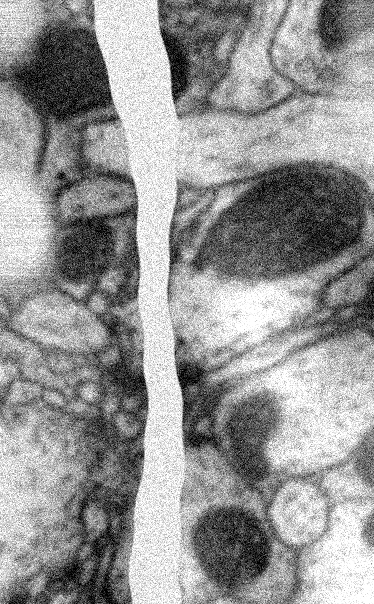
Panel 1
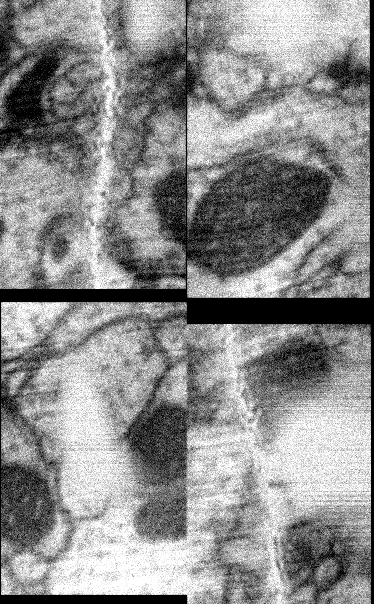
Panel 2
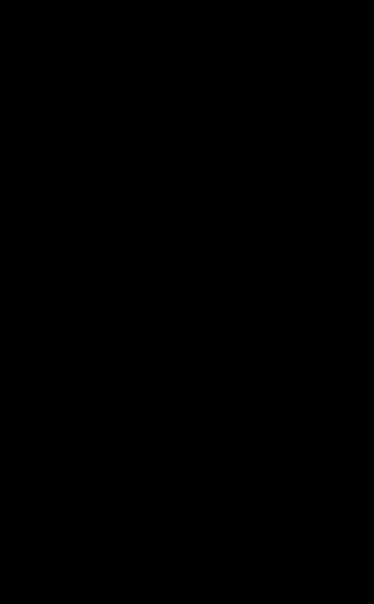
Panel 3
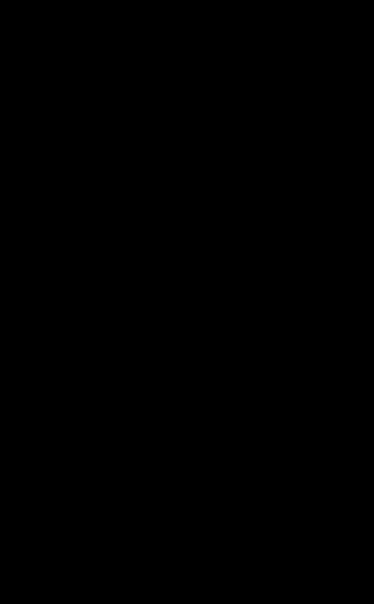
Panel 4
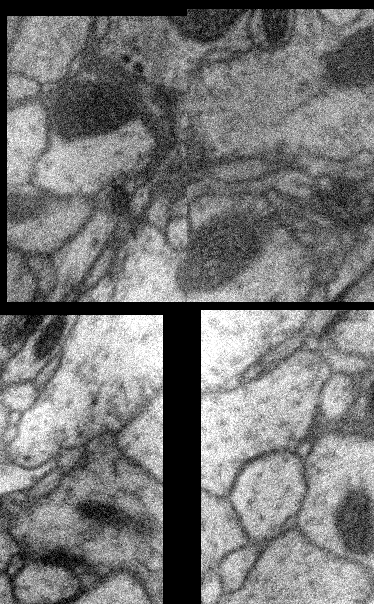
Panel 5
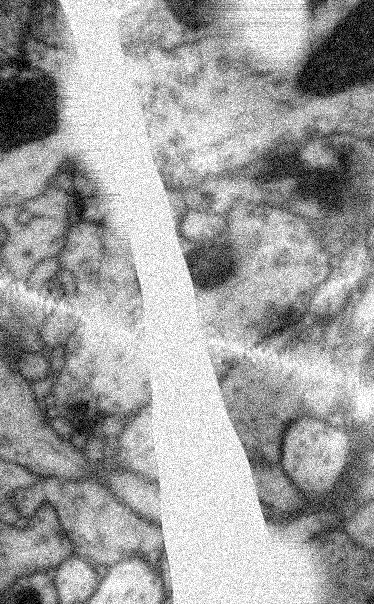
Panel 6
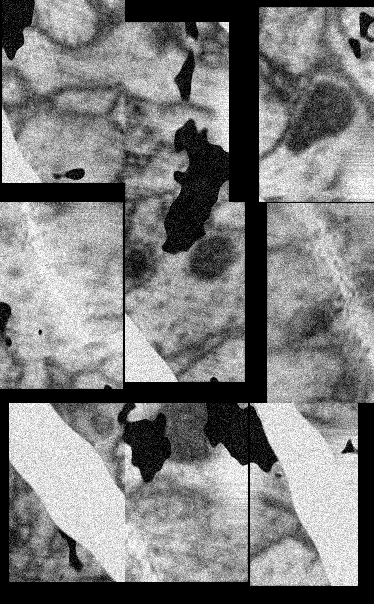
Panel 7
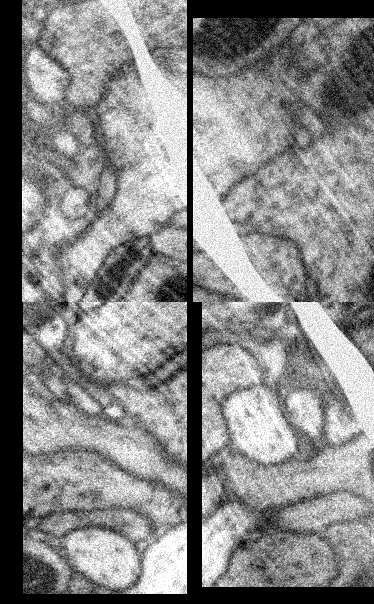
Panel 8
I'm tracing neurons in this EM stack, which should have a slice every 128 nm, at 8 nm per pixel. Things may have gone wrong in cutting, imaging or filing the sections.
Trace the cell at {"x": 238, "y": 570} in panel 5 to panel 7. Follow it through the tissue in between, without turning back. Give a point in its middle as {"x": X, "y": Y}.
{"x": 92, "y": 102}

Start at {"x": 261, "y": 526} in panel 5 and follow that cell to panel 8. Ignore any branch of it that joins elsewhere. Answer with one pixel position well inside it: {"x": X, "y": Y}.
{"x": 257, "y": 423}

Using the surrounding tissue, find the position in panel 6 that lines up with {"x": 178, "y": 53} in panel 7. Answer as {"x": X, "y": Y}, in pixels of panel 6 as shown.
{"x": 54, "y": 425}

